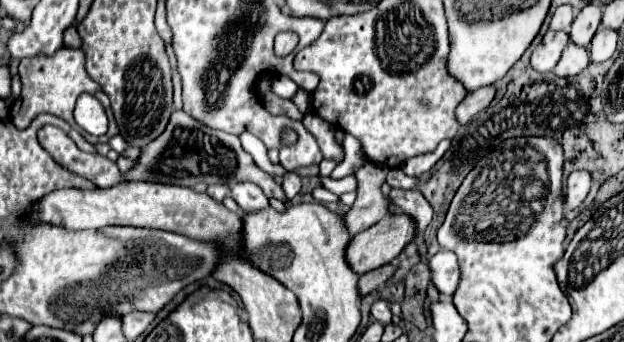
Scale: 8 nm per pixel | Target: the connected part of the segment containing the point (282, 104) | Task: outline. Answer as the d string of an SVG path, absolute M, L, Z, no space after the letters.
M262 77L260 83L258 83L258 87L260 87L260 93L262 93L264 107L266 107L272 115L286 115L286 117L290 117L290 119L294 119L294 121L300 121L300 119L304 117L304 115L298 111L298 107L290 107L290 101L288 101L288 99L280 99L280 97L276 97L276 95L272 95L272 93L268 91L268 77Z

